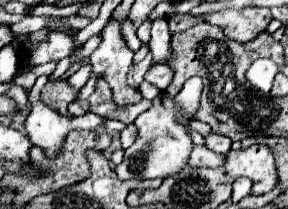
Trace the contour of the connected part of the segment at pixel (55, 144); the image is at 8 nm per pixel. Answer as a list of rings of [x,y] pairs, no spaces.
[[[40,76],[31,91],[28,93],[28,99],[32,103],[32,111],[24,121],[24,131],[28,135],[28,139],[42,147],[46,157],[52,161],[60,155],[66,135],[78,127],[84,129],[98,129],[104,123],[104,117],[94,115],[94,113],[86,113],[82,117],[66,117],[56,113],[54,109],[50,109],[48,105],[44,105],[40,100],[40,94],[48,82],[47,76]]]

